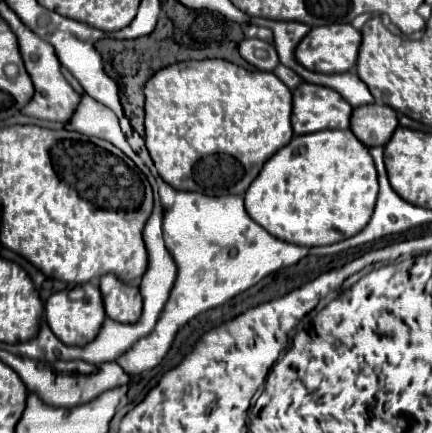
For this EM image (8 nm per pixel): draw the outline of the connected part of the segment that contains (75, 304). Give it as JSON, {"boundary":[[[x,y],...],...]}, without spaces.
{"boundary":[[[84,283],[82,291],[84,293],[80,297],[74,297],[70,289],[64,289],[60,293],[52,293],[52,297],[46,301],[46,307],[44,307],[44,317],[46,317],[52,333],[66,345],[88,345],[98,335],[98,331],[106,319],[98,285]]]}

